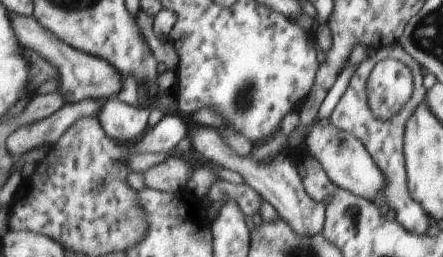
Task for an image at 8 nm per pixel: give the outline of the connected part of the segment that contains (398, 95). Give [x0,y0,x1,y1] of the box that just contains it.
[366,58,413,119]

